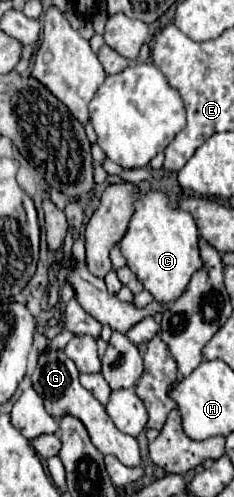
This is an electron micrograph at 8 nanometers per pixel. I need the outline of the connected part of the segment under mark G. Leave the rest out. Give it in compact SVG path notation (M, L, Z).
M43 348L37 358L35 370L29 378L31 378L35 392L39 392L39 396L43 398L43 402L53 418L63 416L63 412L71 412L73 416L79 416L79 420L83 420L83 424L91 436L91 442L95 444L95 448L99 448L99 452L117 456L119 462L123 462L125 466L139 466L141 464L141 452L139 452L137 440L133 436L121 432L113 424L113 420L107 416L105 406L99 400L95 400L95 396L91 396L91 392L87 392L79 384L79 372L77 372L75 364L61 350L49 352L47 348Z

